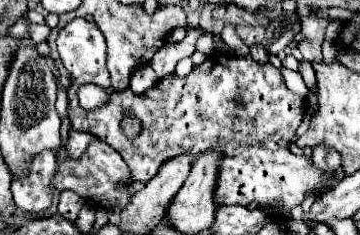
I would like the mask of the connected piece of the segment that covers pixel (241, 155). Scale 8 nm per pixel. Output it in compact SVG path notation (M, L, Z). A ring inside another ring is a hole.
M84 19L70 21L58 35L58 53L72 75L72 85L68 89L68 117L72 121L72 129L92 133L112 145L130 169L130 177L126 179L128 183L148 183L158 173L160 165L172 157L184 153L196 157L198 149L216 149L224 155L218 165L214 187L216 205L246 207L254 201L258 205L278 203L284 207L284 215L288 215L290 209L300 205L310 191L320 195L324 181L336 181L318 171L312 159L294 155L288 149L288 141L294 137L306 111L306 101L304 97L288 91L280 69L270 63L260 65L250 55L236 57L216 51L208 55L202 65L194 67L190 75L168 75L144 95L134 95L128 89L110 89L106 41L98 25ZM86 83L104 87L110 101L96 111L84 111L78 105L78 87ZM126 111L142 119L142 133L136 139L124 139L120 129L120 121Z

